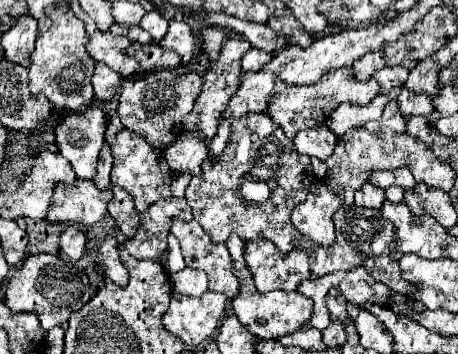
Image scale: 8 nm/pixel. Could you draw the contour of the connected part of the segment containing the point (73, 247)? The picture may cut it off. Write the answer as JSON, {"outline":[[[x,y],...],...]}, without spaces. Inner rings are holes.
{"outline":[[[71,225],[67,227],[63,233],[61,233],[61,251],[71,257],[71,259],[79,259],[83,255],[83,249],[85,249],[85,233]]]}

